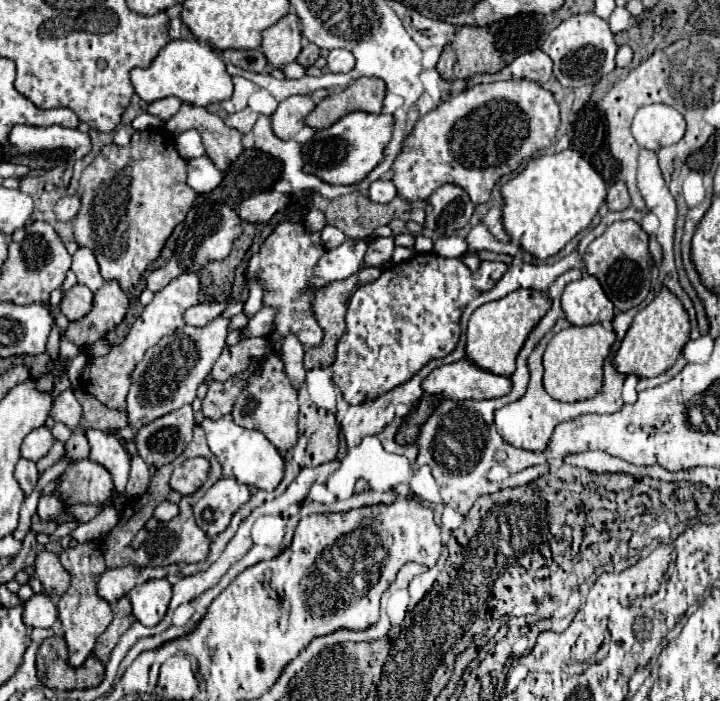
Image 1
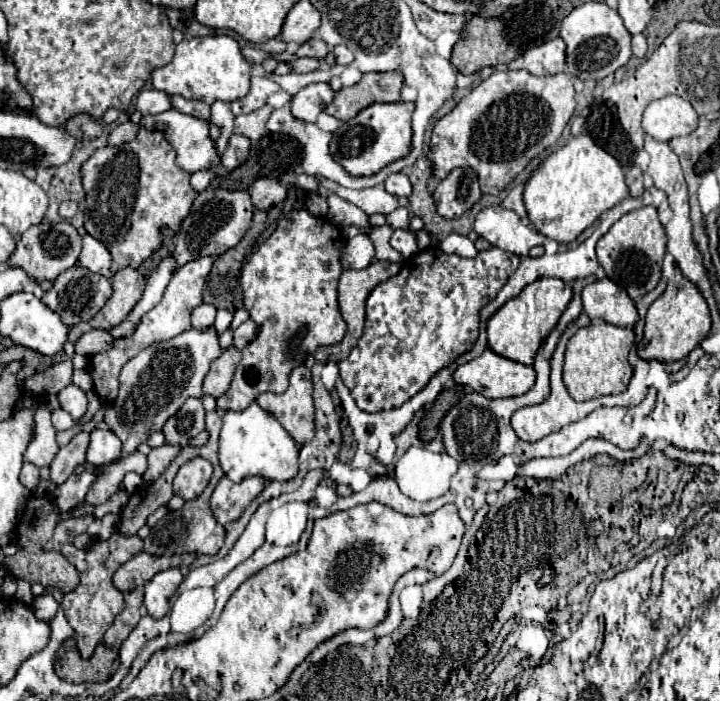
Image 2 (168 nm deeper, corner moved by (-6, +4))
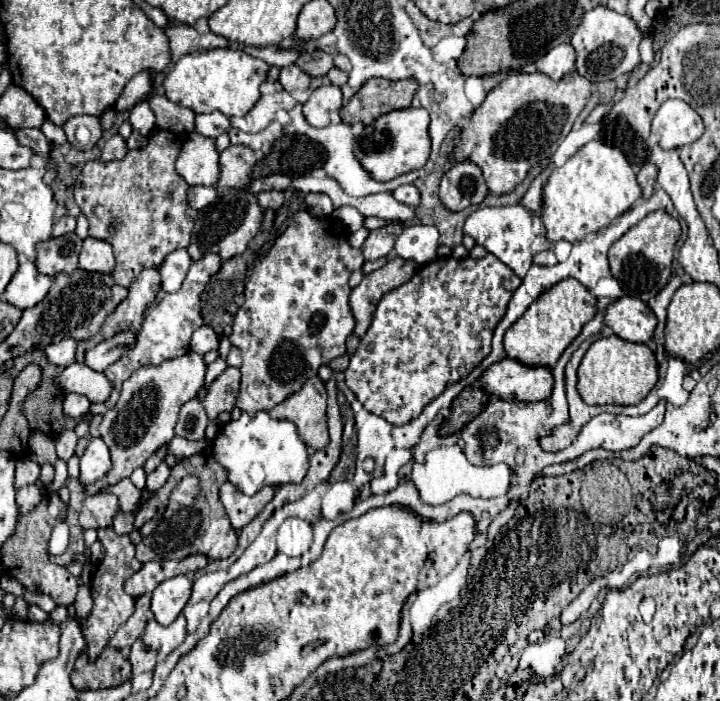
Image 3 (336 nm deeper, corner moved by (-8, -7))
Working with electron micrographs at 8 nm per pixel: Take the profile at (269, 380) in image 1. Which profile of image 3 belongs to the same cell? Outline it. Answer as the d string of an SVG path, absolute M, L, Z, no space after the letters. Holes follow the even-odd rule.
M312 376L304 382L304 386L296 394L288 396L284 402L274 406L268 414L272 418L294 422L308 448L320 450L326 448L330 442L326 398L328 394L324 382L318 376Z

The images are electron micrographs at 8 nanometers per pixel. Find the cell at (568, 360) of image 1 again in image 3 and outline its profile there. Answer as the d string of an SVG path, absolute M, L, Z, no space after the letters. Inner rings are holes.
M618 336L596 340L578 368L578 392L586 404L638 404L656 382L658 362L654 352L646 344L634 344Z

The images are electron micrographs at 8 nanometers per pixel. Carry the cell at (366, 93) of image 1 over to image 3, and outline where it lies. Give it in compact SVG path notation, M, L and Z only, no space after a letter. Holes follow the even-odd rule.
M372 78L350 98L350 102L340 110L340 116L348 124L372 124L386 112L410 108L416 88L418 84L414 78L398 82Z

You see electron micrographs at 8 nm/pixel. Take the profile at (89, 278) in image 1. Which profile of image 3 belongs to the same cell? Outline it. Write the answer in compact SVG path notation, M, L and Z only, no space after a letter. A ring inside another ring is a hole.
M88 236L84 240L82 252L80 252L80 268L88 272L106 272L110 274L114 270L114 254L112 246L106 240L98 240Z

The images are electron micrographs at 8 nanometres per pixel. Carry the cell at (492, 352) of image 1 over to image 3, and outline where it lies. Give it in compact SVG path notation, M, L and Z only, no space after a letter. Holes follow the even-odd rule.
M566 278L546 290L526 312L518 318L504 336L504 348L510 358L528 366L550 366L562 356L570 342L580 334L580 328L592 320L596 312L596 296L578 280Z

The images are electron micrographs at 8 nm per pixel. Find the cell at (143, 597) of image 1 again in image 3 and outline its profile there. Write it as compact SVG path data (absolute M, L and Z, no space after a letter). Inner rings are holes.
M174 576L158 584L152 594L152 612L158 624L170 626L184 610L192 594L192 582L186 576Z

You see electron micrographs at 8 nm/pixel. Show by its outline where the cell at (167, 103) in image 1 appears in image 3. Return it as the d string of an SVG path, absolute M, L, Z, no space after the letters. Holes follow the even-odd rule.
M148 102L136 104L136 106L130 110L130 118L128 118L128 122L132 124L132 128L134 128L136 132L140 132L142 136L146 136L146 134L152 132L154 120L156 120L156 118L154 118L154 112L150 110Z

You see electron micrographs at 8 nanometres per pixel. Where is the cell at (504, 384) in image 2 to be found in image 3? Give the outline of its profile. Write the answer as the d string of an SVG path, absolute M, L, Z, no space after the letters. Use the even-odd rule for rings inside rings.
M514 358L492 364L480 378L484 390L502 400L540 402L552 394L552 368L526 366Z

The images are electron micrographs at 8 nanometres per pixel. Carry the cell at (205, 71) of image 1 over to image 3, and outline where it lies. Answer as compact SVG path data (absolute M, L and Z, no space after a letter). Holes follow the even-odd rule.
M212 48L212 50L198 50L192 54L182 56L164 80L166 98L174 104L186 106L196 114L202 112L222 112L224 116L244 116L248 114L256 102L260 100L260 86L266 82L270 66L254 58L242 50L232 48Z

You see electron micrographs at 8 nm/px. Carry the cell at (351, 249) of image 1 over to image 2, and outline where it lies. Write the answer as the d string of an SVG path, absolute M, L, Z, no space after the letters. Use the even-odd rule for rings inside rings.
M360 233L346 241L346 245L342 247L340 263L344 269L366 269L372 263L372 257L374 245L366 233Z

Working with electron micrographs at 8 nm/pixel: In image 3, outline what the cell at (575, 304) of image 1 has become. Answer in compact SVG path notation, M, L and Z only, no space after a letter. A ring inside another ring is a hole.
M624 296L608 306L604 322L622 340L646 344L654 336L654 328L658 324L658 318L648 308L648 304L644 304L642 300L636 300L632 296Z

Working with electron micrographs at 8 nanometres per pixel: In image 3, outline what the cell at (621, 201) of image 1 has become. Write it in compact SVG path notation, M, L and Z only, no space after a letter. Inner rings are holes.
M646 162L640 172L638 172L638 184L642 186L642 192L644 192L644 198L652 196L652 190L654 190L654 184L656 184L656 176L658 176L658 168L650 162Z

